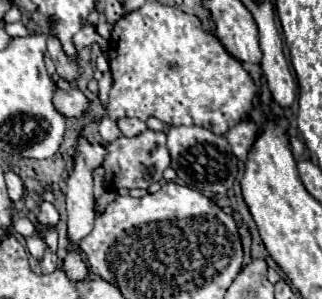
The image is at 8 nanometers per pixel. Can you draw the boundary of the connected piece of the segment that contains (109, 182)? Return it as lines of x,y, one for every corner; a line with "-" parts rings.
145,130
133,138
117,138
109,144
109,154
105,158
105,188
149,188
151,182
159,182
163,178
163,170
169,166
169,150
165,146
165,132

